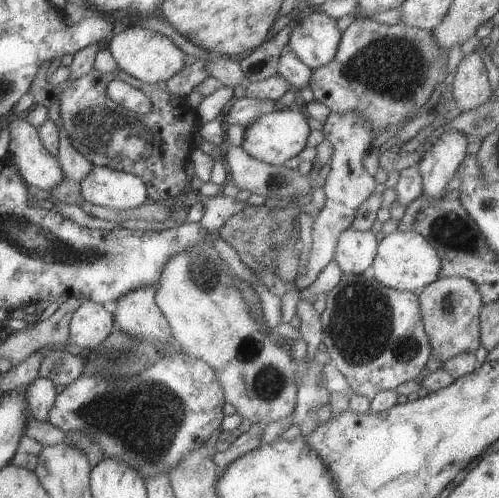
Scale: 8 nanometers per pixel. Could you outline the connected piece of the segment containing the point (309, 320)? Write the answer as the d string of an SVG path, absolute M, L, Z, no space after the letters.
M299 300L295 307L295 314L299 317L298 331L304 341L306 341L305 362L310 365L314 363L313 354L316 352L318 344L321 342L321 324L319 314L312 303L307 300Z

